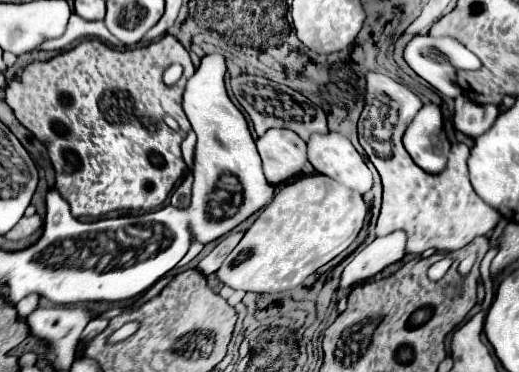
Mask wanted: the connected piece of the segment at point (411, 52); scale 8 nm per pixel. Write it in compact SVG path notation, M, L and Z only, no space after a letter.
M416 35L406 51L404 51L404 59L408 61L408 65L422 77L426 79L438 93L446 95L446 97L458 97L462 93L462 89L456 85L456 73L458 69L480 69L480 61L478 57L468 51L458 39L454 37L432 37L432 35Z

